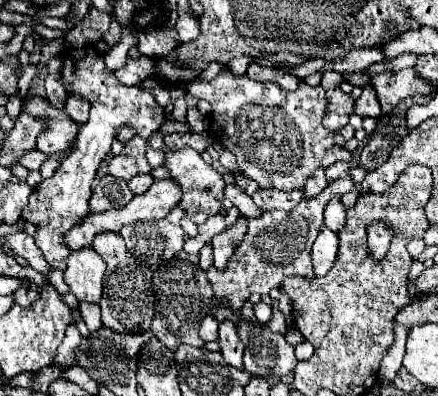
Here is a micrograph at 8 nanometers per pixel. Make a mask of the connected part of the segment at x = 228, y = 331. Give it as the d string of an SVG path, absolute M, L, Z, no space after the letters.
M223 322L219 326L219 346L221 356L227 364L235 368L243 368L243 342L237 336L237 326L233 322Z

